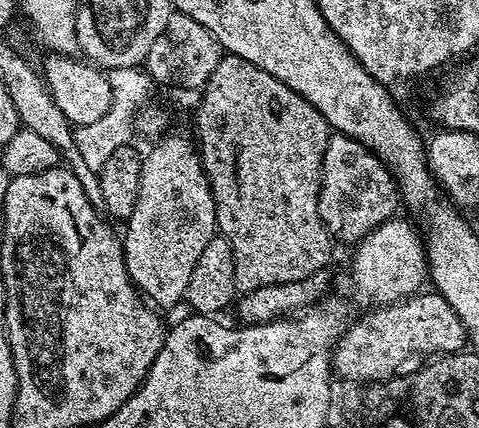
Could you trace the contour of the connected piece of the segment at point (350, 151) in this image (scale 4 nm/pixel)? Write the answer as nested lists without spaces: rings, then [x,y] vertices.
[[[331,133],[322,165],[322,192],[318,196],[318,211],[331,235],[339,243],[357,244],[395,217],[399,213],[398,206],[400,190],[390,167],[355,138]]]

